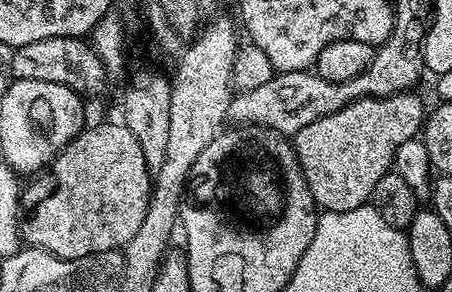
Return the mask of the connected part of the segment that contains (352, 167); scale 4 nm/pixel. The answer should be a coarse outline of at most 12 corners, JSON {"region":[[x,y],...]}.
{"region":[[416,91],[368,96],[291,138],[318,209],[372,201],[422,131]]}

